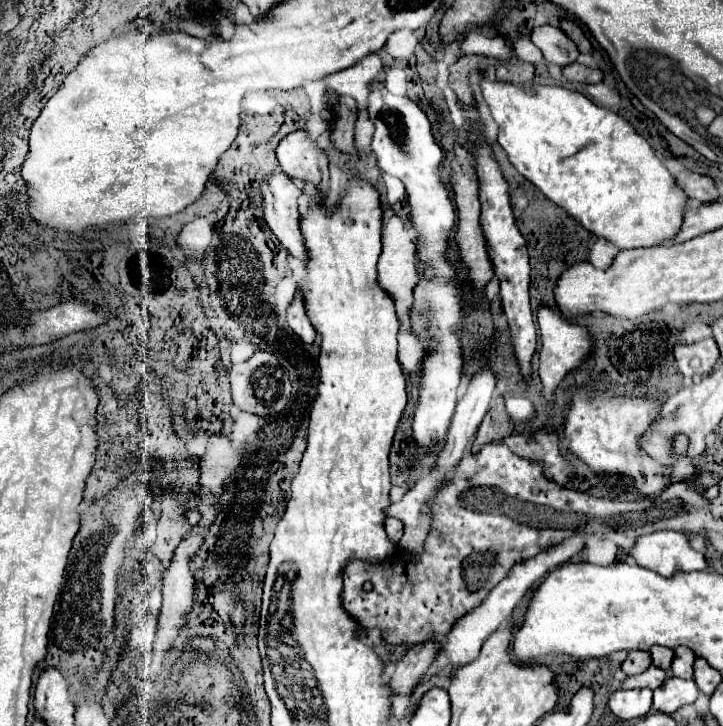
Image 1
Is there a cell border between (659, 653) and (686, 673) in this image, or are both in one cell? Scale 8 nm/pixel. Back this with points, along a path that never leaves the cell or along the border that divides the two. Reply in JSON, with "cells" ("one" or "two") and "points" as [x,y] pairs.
{"cells":"two","points":[[670,673],[672,662],[675,656],[674,649]]}

